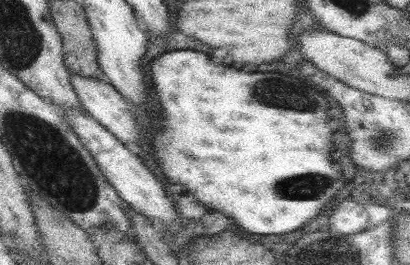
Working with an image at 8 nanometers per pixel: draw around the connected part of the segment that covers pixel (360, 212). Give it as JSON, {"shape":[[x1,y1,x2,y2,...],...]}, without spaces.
{"shape":[[349,198,331,207,331,215,328,219,331,235,355,235,363,232,370,225,365,209]]}

